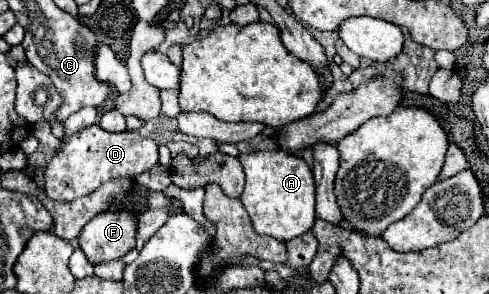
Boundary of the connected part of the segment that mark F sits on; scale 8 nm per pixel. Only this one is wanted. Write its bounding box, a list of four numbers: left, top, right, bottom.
[80,210,138,264]

